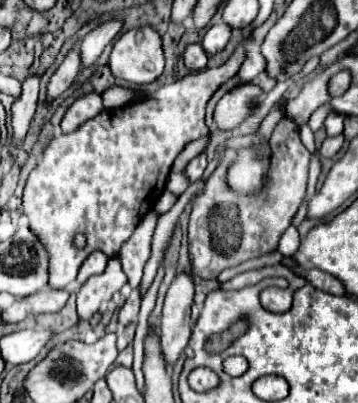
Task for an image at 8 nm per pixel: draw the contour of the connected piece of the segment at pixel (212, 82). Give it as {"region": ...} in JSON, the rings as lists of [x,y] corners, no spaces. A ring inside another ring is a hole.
{"region":[[[244,38],[234,48],[230,58],[222,66],[200,70],[196,74],[186,74],[176,82],[168,82],[162,88],[158,88],[148,100],[130,102],[120,108],[104,110],[96,118],[82,124],[76,132],[56,136],[48,144],[42,160],[28,176],[22,208],[24,214],[30,218],[32,232],[36,232],[36,236],[40,236],[44,244],[48,244],[50,288],[64,290],[70,282],[74,282],[82,262],[90,252],[102,250],[108,256],[116,256],[120,252],[122,244],[132,236],[132,230],[138,226],[144,214],[152,210],[154,198],[158,198],[164,192],[172,162],[178,156],[178,152],[188,142],[208,134],[208,126],[204,122],[206,104],[212,98],[212,94],[240,70],[240,64],[246,58],[246,40],[248,38]],[[76,232],[82,232],[88,238],[86,248],[76,248],[72,244]]]}

